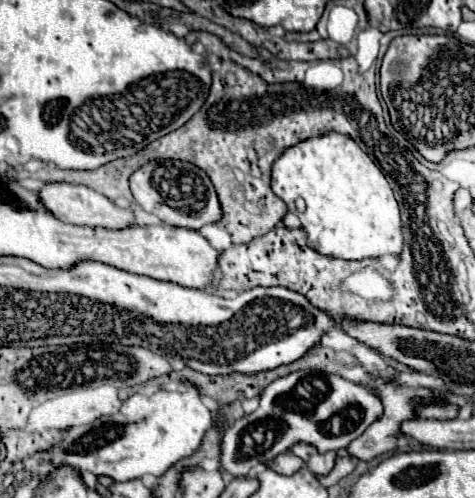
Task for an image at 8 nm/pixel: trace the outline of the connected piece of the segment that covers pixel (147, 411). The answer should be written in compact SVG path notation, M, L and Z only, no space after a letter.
M182 380L182 384L182 390L158 388L152 396L132 394L114 416L66 430L62 448L52 450L54 466L70 464L78 472L90 470L94 476L112 476L116 482L128 482L144 474L162 476L178 460L196 452L214 420L200 398L200 390L188 380Z

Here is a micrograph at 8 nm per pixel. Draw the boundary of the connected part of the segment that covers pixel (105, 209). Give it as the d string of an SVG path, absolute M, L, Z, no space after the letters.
M48 184L44 186L40 192L40 198L44 202L44 206L62 222L68 224L80 224L80 226L90 226L90 228L106 228L106 230L122 230L122 228L130 228L136 224L136 212L132 208L120 208L116 206L112 200L108 200L104 194L90 190L86 186L74 186L74 184Z

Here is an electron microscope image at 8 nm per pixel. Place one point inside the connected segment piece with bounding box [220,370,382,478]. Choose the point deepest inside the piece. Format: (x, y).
(322, 409)

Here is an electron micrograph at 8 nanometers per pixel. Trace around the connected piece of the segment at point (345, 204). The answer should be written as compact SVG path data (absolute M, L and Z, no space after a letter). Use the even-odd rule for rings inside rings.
M326 132L286 148L272 166L272 190L300 218L310 246L320 254L362 260L402 252L402 220L392 188L350 136ZM296 198L304 200L304 210L296 208Z

